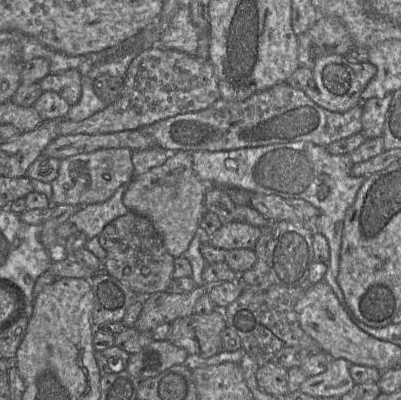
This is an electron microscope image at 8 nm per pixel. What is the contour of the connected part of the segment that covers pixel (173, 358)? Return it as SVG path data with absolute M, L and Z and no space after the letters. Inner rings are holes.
M168 340L153 341L140 352L131 354L126 370L139 381L155 377L168 368L189 365L188 352Z

